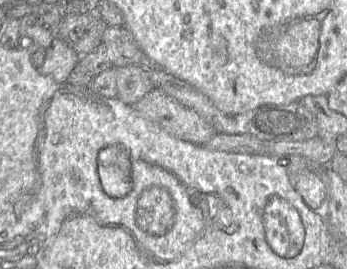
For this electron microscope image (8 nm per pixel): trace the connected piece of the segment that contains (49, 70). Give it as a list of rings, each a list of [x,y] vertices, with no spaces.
[[[54,37],[51,45],[46,49],[44,63],[38,70],[57,83],[66,83],[80,57],[67,43]]]

